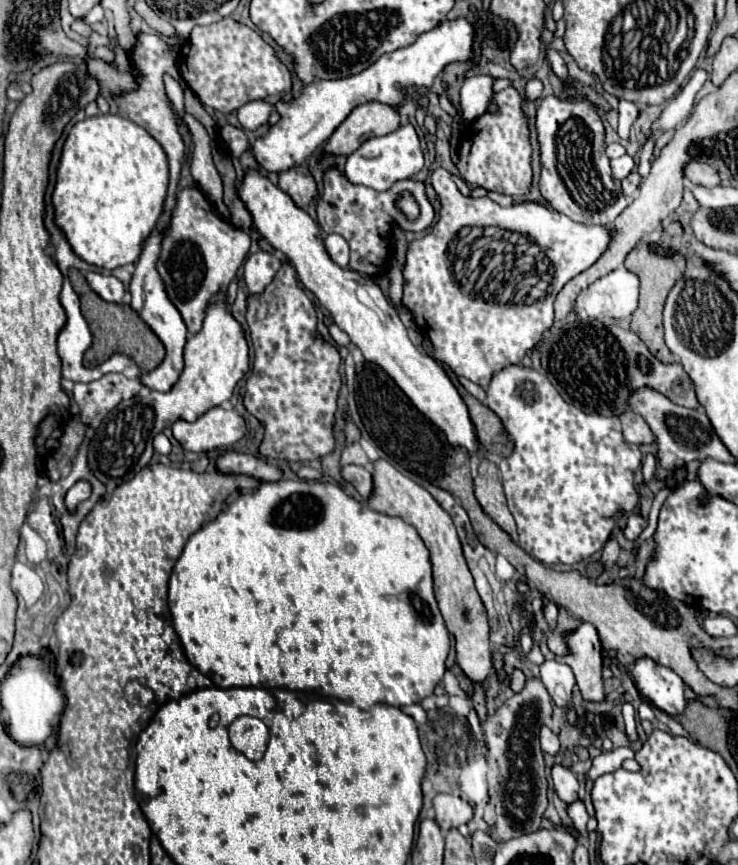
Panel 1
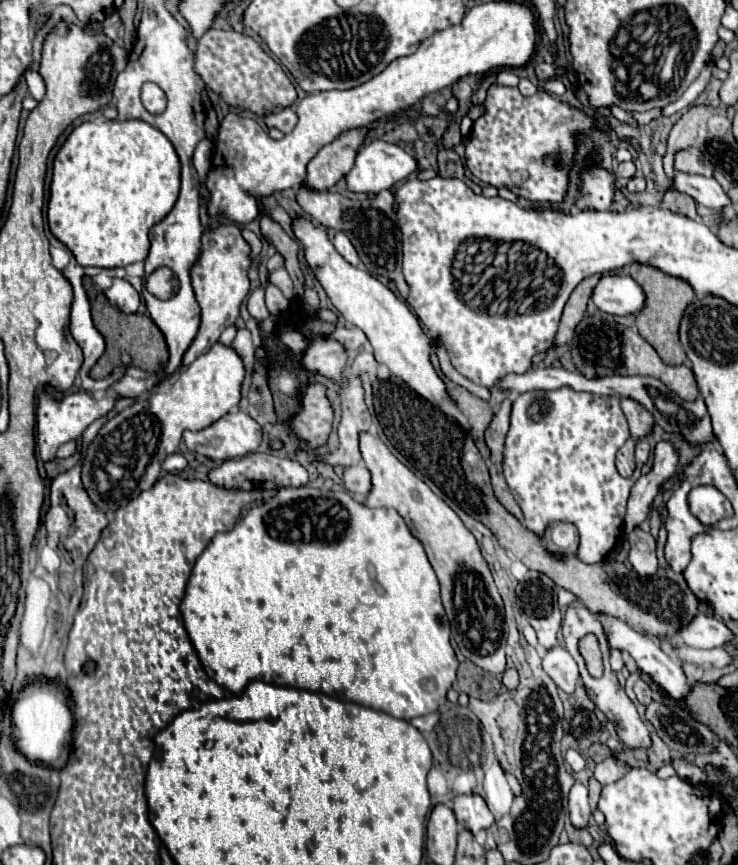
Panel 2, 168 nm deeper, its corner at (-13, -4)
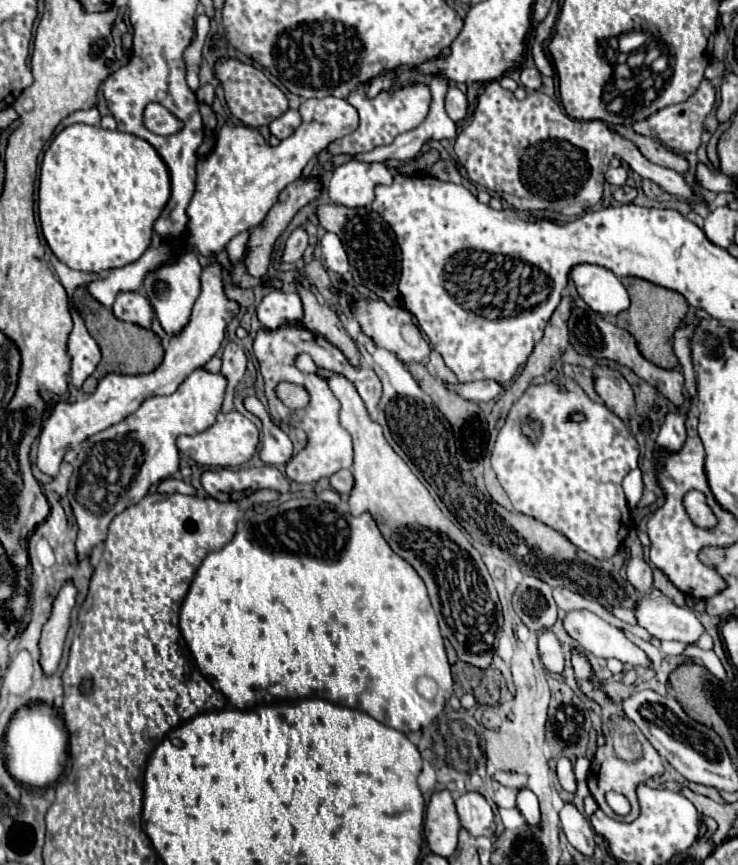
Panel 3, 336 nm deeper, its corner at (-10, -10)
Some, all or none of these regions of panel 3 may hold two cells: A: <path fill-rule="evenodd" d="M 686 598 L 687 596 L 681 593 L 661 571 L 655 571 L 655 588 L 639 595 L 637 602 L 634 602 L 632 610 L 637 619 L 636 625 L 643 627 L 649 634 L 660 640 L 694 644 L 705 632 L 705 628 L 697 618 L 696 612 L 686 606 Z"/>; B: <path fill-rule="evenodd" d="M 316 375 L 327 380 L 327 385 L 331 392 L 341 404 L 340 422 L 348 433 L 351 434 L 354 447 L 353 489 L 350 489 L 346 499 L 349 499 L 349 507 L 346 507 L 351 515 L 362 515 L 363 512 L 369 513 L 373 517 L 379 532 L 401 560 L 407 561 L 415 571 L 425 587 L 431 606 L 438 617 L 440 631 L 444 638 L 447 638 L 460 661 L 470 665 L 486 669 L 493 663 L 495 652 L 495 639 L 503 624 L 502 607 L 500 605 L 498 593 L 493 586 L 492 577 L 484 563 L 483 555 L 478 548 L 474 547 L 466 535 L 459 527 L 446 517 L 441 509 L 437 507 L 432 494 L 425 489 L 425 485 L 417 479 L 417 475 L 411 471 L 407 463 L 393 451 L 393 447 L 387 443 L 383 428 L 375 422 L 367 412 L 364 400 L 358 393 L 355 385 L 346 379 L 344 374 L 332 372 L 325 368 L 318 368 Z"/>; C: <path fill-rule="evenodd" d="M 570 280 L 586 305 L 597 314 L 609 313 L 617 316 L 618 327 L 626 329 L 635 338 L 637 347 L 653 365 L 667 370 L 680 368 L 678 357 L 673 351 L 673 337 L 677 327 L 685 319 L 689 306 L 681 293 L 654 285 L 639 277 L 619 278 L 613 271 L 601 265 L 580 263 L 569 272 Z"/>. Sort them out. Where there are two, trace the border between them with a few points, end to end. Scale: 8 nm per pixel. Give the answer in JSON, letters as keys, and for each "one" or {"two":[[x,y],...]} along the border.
{"A":{"two":[[655,588],[659,588],[677,604],[685,606]]},"B":"one","C":{"two":[[620,278],[622,286],[629,295],[629,306],[617,315]]}}

